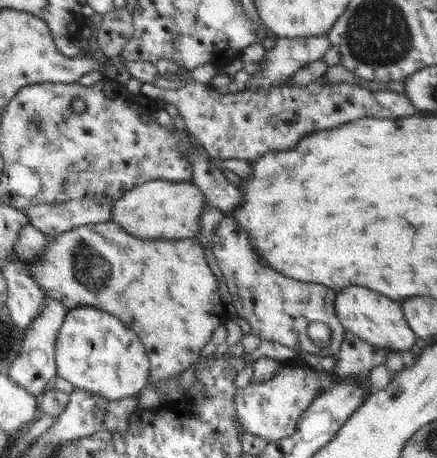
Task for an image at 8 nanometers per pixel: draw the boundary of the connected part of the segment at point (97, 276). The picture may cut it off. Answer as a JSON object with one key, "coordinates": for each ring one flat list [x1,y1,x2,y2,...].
{"coordinates":[[115,221,99,222,97,224,87,224,85,226,75,227,73,230,60,234,58,237,49,238,48,245,41,255,38,262,29,262,29,275,39,282,43,291,49,291,53,299,63,303,68,310,79,309,85,305,106,310,109,314,113,314,123,320,127,327,131,328,142,340,146,346,151,361,150,382,152,384,160,384,160,380,170,378,170,376,179,376,185,370,189,370,192,364,200,361,201,350,213,341,214,333,221,326,221,318,228,316,227,308,223,306,221,294,219,294,219,282,217,276,211,272,207,260,205,260,205,248,198,238,185,238,179,240,147,240,146,238,137,238,123,230]]}

